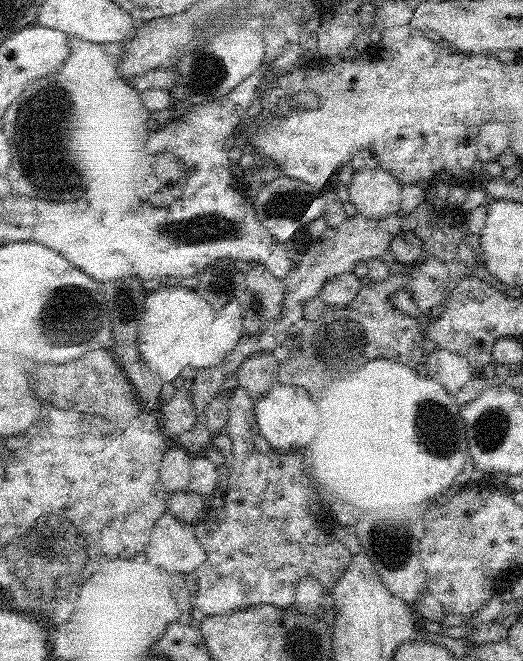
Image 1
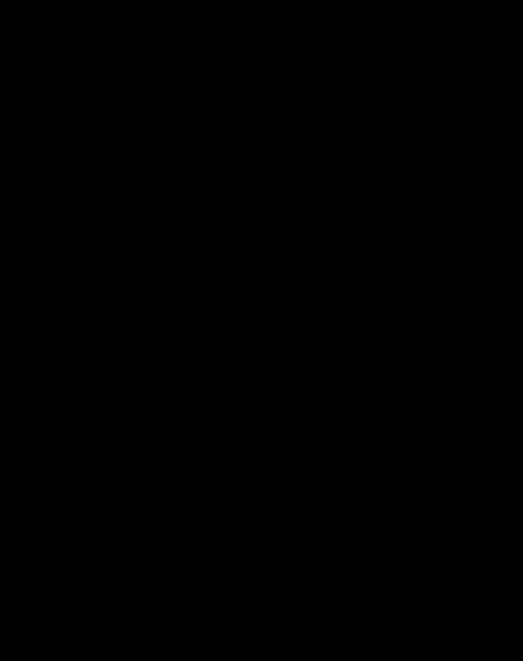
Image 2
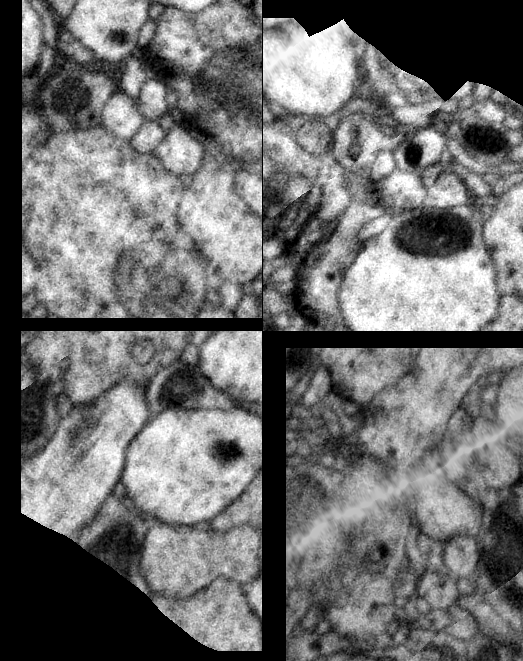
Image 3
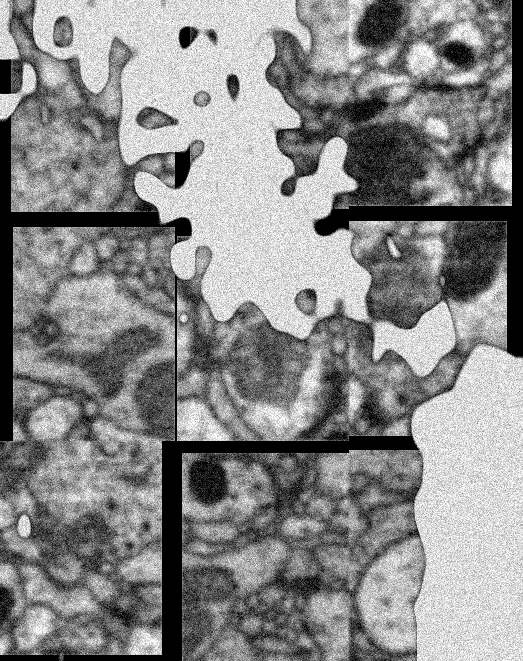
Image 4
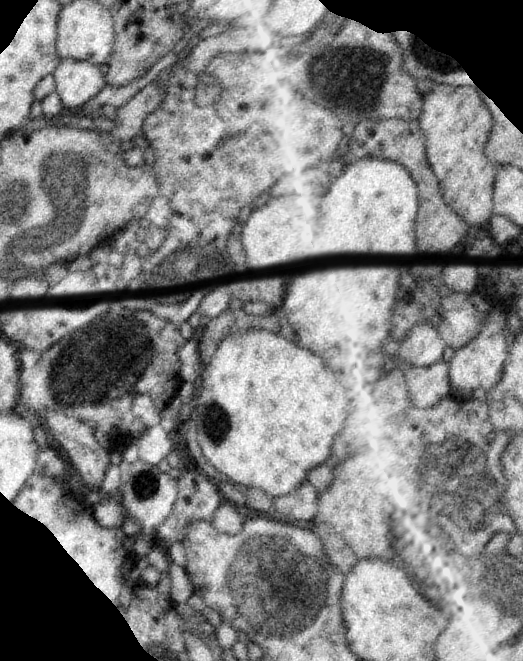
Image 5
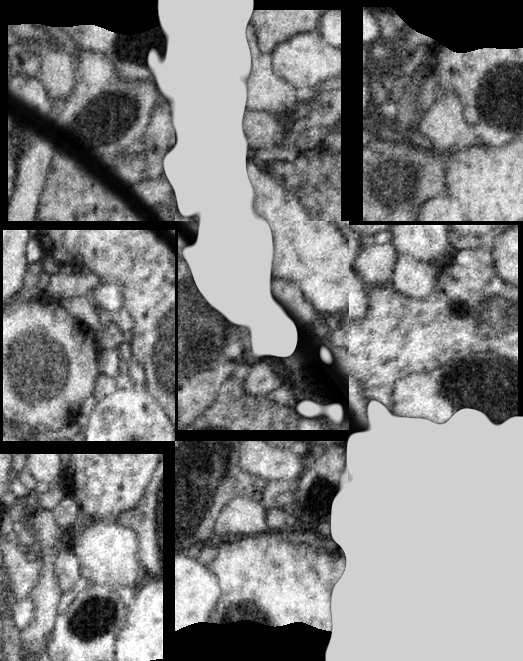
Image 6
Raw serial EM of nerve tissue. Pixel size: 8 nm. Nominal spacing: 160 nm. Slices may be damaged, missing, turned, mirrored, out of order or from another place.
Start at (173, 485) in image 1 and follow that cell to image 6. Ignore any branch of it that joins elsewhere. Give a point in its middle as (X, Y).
(375, 263)

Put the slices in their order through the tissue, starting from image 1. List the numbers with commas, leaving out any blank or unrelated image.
1, 3, 4, 5, 6

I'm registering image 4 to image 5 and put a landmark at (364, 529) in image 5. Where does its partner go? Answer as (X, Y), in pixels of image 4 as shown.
(501, 317)

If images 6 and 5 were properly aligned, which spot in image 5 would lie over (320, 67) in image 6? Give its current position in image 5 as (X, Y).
(518, 204)

